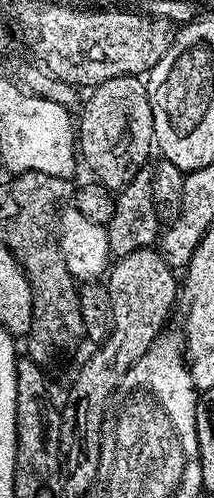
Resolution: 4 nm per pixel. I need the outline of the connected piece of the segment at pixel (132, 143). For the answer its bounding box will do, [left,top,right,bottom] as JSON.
[79,75,155,190]

